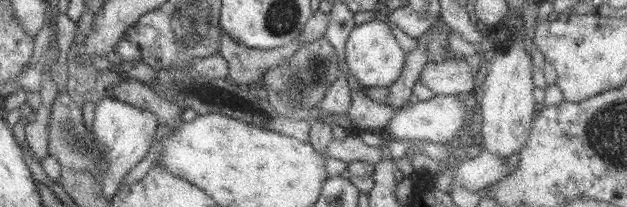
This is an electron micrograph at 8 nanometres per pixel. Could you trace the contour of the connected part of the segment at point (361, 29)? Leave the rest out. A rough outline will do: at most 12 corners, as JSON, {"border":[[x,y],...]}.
{"border":[[388,23],[356,25],[349,73],[364,88],[389,87],[406,54]]}

